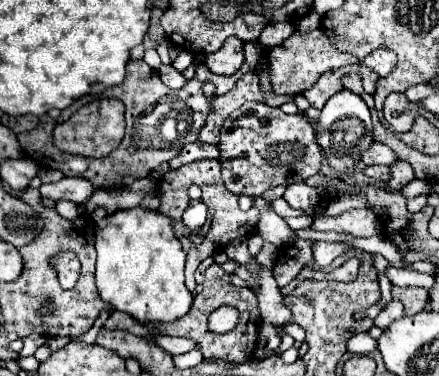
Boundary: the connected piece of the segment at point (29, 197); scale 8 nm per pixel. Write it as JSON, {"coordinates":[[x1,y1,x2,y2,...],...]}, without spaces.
{"coordinates":[[32,188,24,190,22,200,24,200,26,204,30,204,34,210,46,210,46,208,42,206,42,202,40,202,40,192,38,192,38,190,32,190]]}

